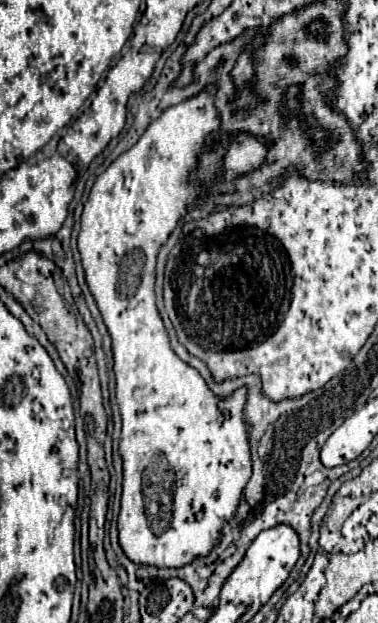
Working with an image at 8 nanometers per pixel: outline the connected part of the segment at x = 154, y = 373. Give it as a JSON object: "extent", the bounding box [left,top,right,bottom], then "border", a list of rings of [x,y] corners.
{"extent":[78,86,252,568],"border":[[[212,86],[196,98],[164,110],[142,138],[96,178],[84,204],[78,234],[78,252],[86,272],[86,284],[112,336],[116,400],[122,414],[120,454],[124,462],[122,508],[118,516],[120,546],[132,562],[158,568],[178,568],[196,556],[206,556],[220,540],[220,528],[232,518],[252,474],[248,434],[242,420],[246,390],[236,390],[230,398],[222,400],[220,406],[220,400],[208,390],[202,376],[172,352],[154,296],[158,250],[188,206],[194,204],[196,190],[188,184],[188,174],[194,168],[196,156],[206,148],[204,142],[218,134],[218,124]]]}

